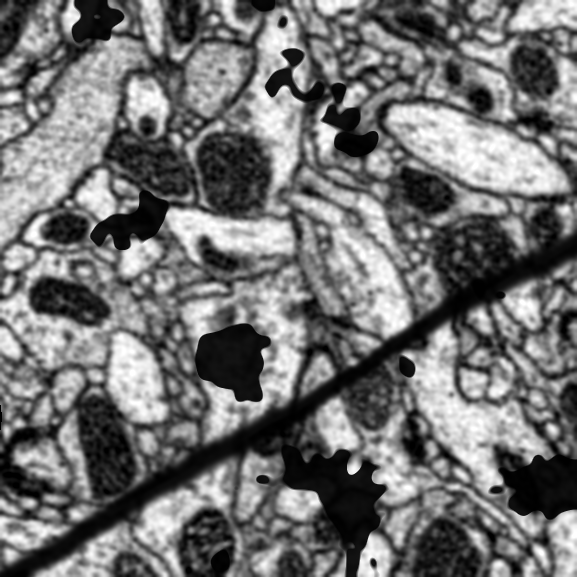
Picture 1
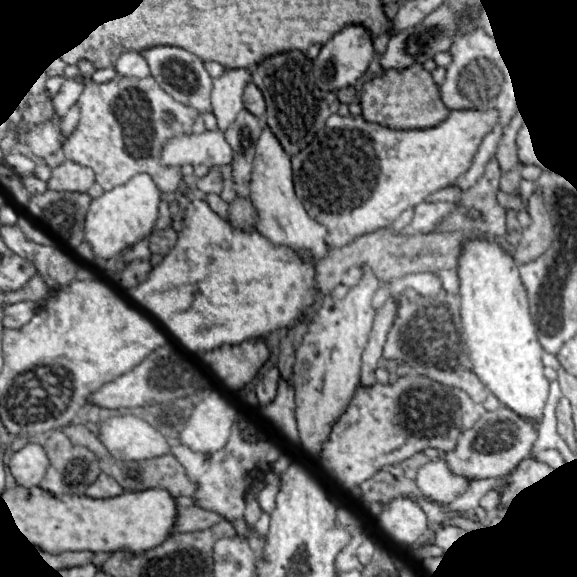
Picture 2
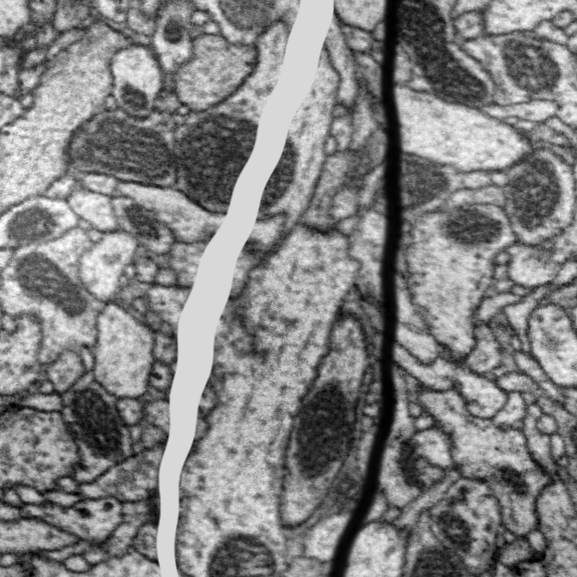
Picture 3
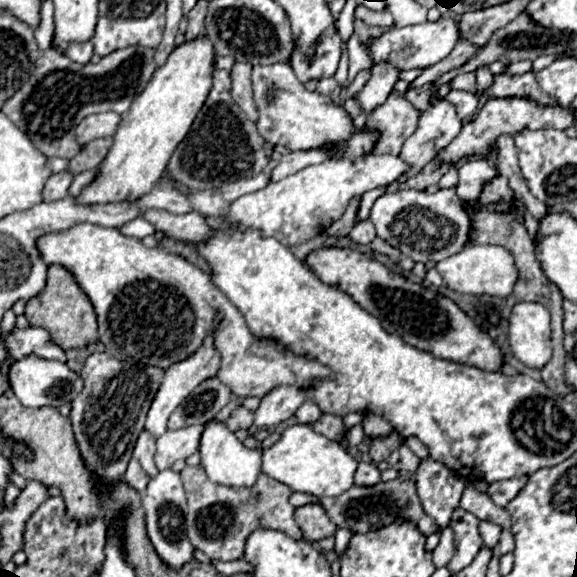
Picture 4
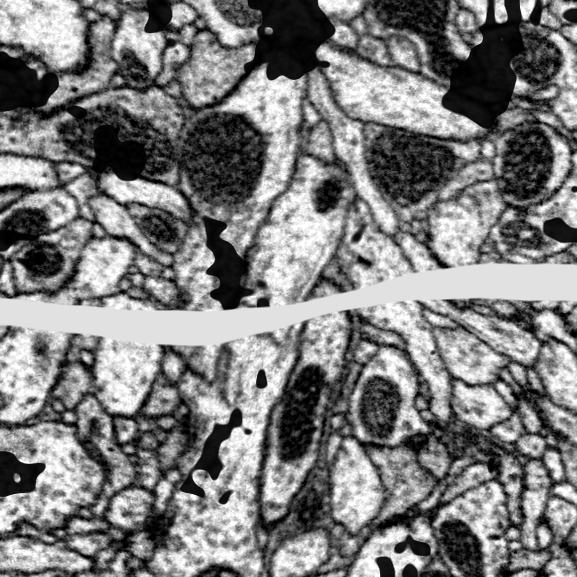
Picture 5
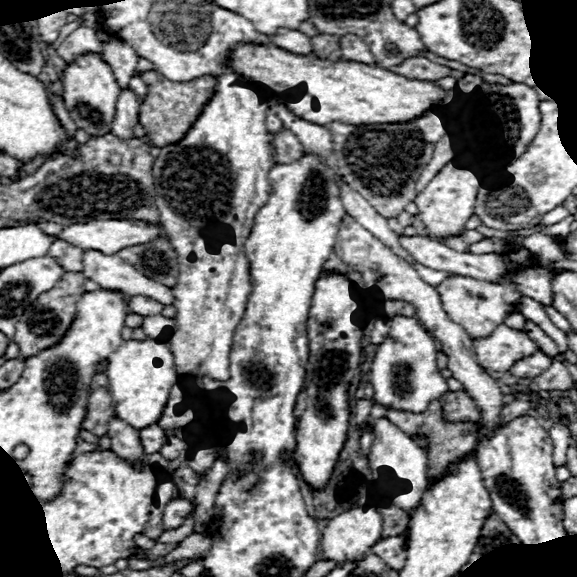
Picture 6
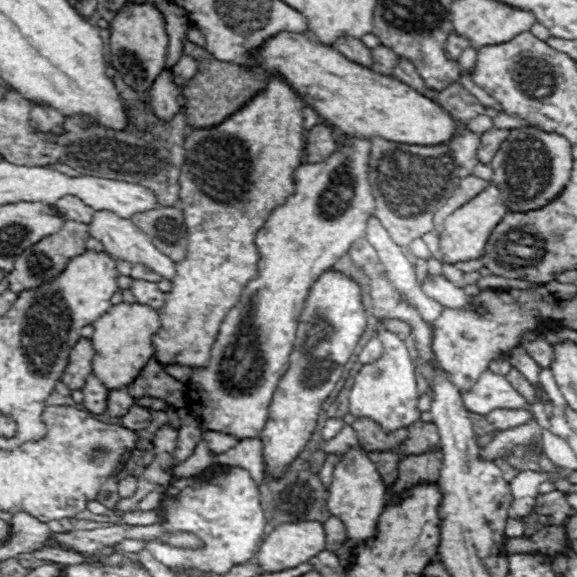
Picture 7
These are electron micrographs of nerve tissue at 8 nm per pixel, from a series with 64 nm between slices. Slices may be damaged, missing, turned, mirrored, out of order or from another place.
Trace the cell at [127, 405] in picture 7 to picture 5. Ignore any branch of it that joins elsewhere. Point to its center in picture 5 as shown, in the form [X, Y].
[127, 430]

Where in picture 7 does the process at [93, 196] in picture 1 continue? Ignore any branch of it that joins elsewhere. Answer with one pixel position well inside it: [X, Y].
[121, 238]

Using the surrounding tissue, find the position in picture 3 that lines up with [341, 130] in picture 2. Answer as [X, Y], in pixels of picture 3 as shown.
[191, 132]

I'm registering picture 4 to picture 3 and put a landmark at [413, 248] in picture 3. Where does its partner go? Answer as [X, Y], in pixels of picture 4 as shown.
[284, 145]

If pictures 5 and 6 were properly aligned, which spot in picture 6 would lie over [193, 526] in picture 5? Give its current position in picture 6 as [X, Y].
[241, 513]

